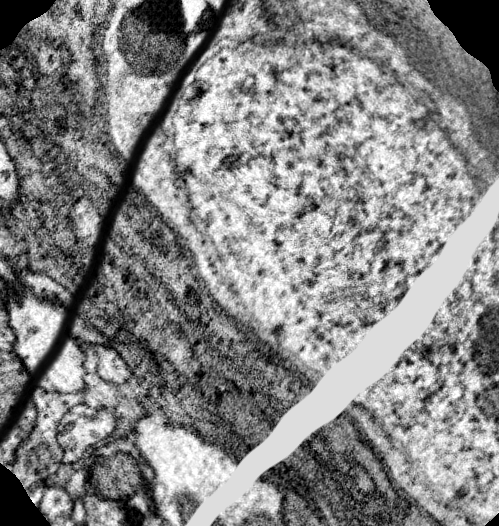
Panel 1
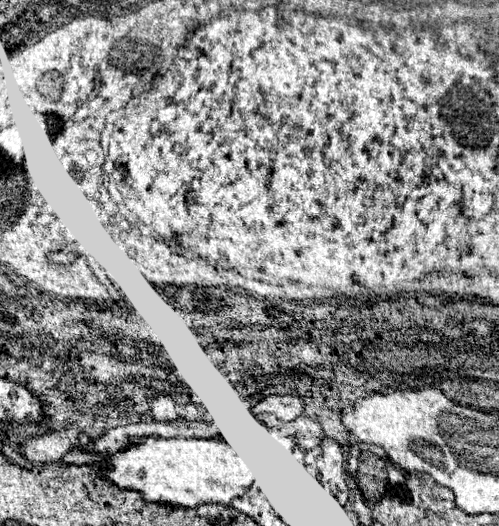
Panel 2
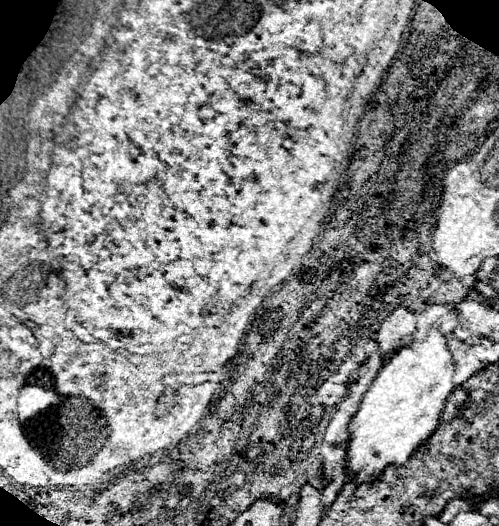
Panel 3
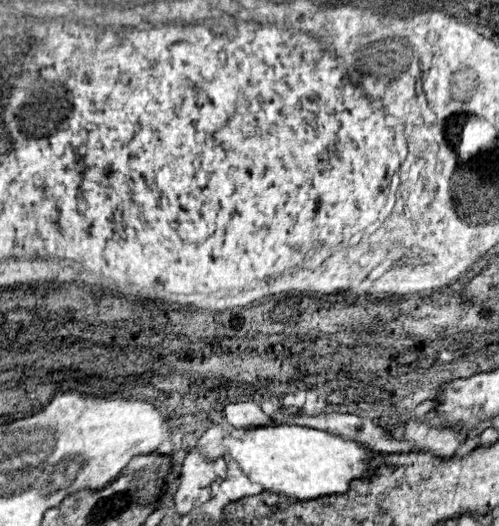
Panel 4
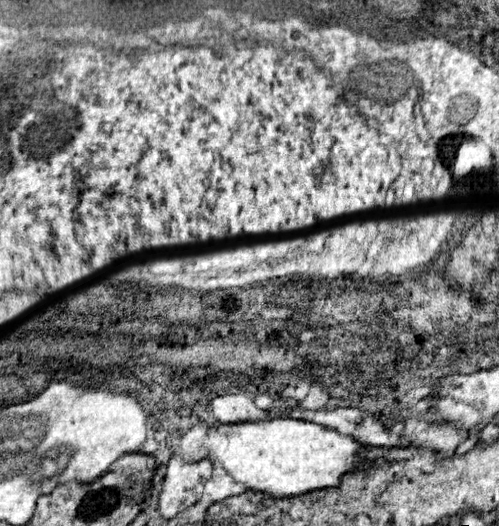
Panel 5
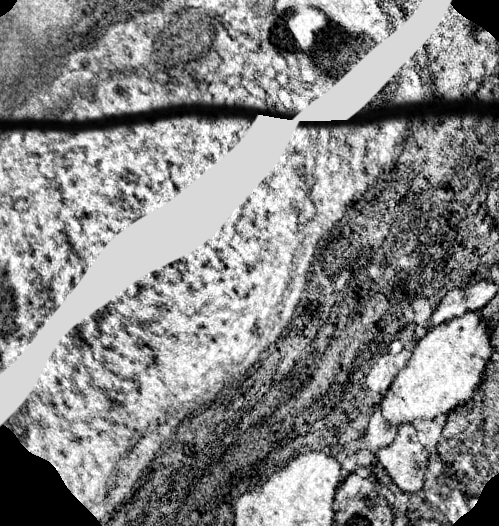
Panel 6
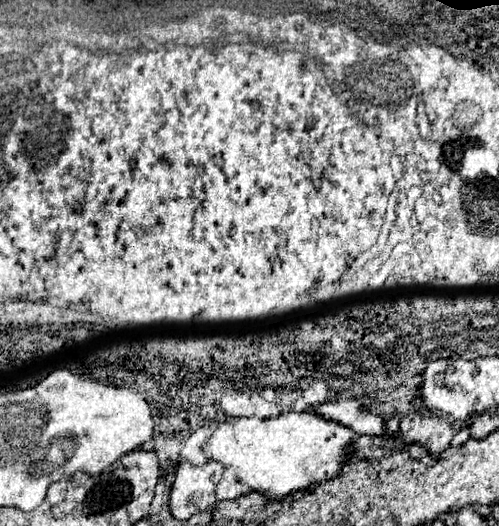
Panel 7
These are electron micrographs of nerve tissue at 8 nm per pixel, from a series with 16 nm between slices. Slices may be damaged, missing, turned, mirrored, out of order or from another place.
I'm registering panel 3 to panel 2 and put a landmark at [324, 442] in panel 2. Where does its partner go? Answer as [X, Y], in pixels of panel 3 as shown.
[454, 311]

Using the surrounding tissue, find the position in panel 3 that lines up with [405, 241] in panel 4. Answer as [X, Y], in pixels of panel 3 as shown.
[160, 383]

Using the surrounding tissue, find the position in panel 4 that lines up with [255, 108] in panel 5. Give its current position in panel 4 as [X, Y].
[254, 89]

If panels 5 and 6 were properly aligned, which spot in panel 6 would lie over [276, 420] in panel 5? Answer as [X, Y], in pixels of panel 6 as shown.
[414, 349]

